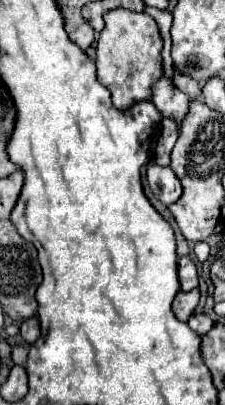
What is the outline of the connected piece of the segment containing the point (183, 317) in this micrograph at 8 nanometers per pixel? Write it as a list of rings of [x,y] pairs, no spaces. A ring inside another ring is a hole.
[[[198,289],[178,291],[176,297],[174,297],[174,303],[172,303],[174,315],[176,315],[180,321],[186,323],[188,317],[194,313],[194,307],[198,305],[198,299],[200,299],[200,291],[198,291]]]

